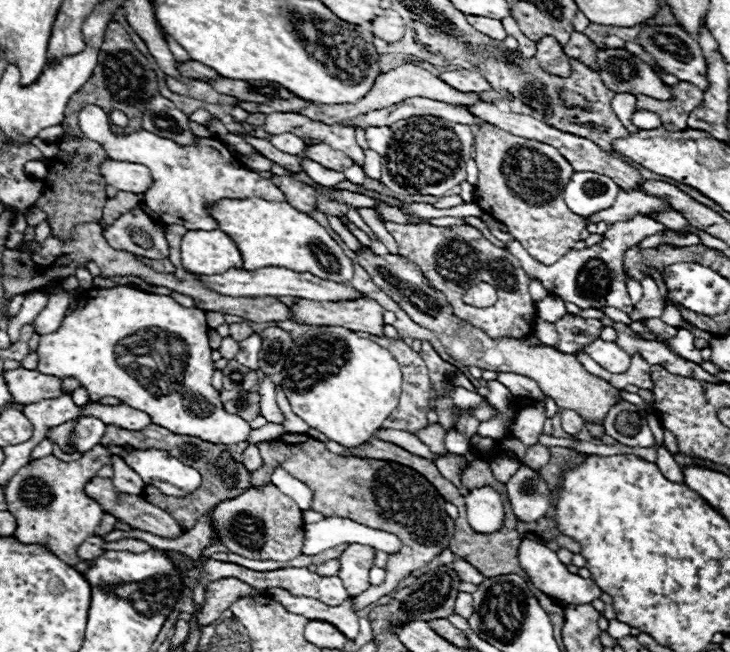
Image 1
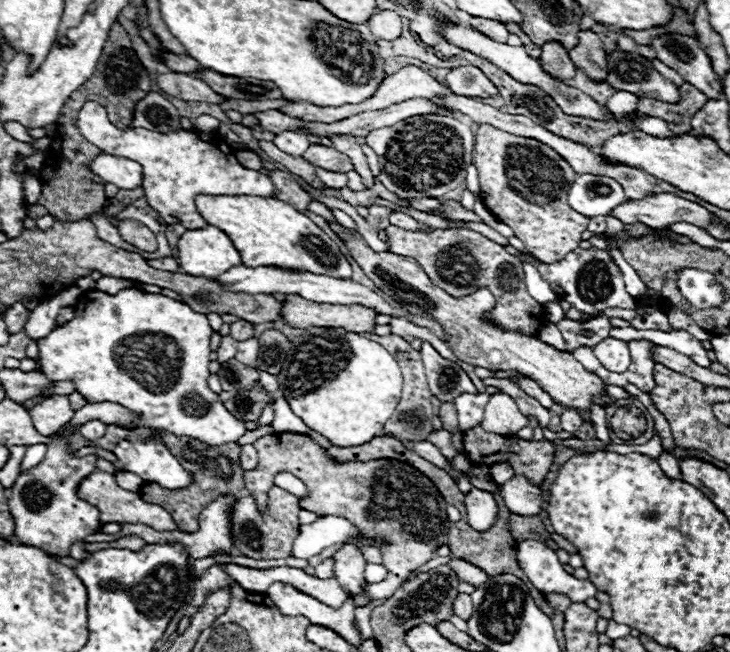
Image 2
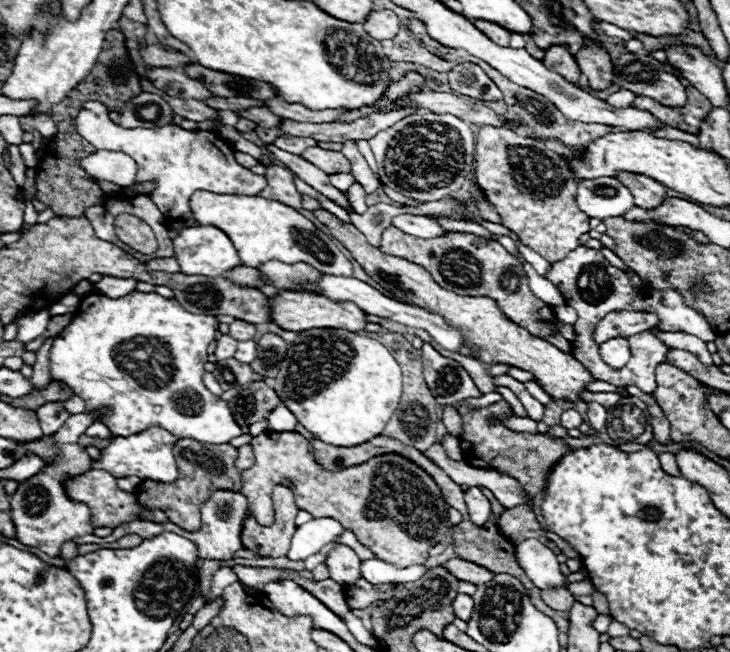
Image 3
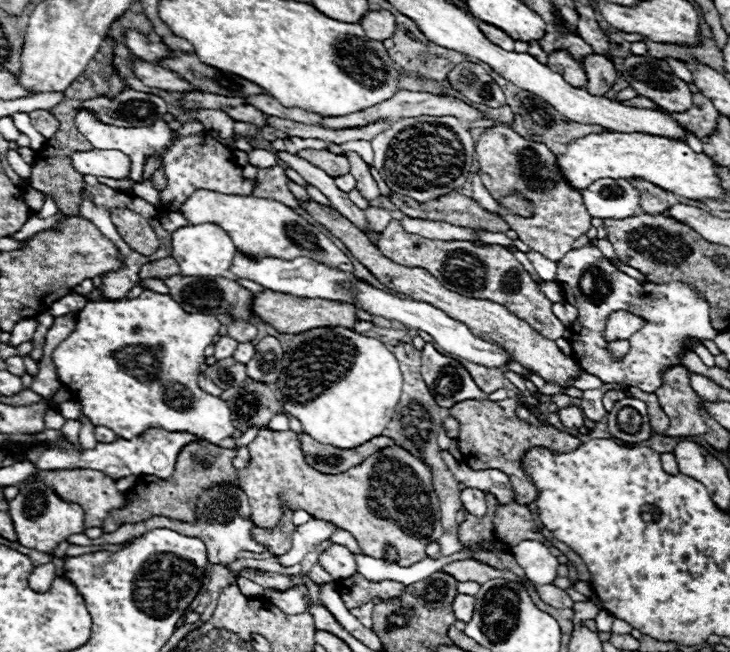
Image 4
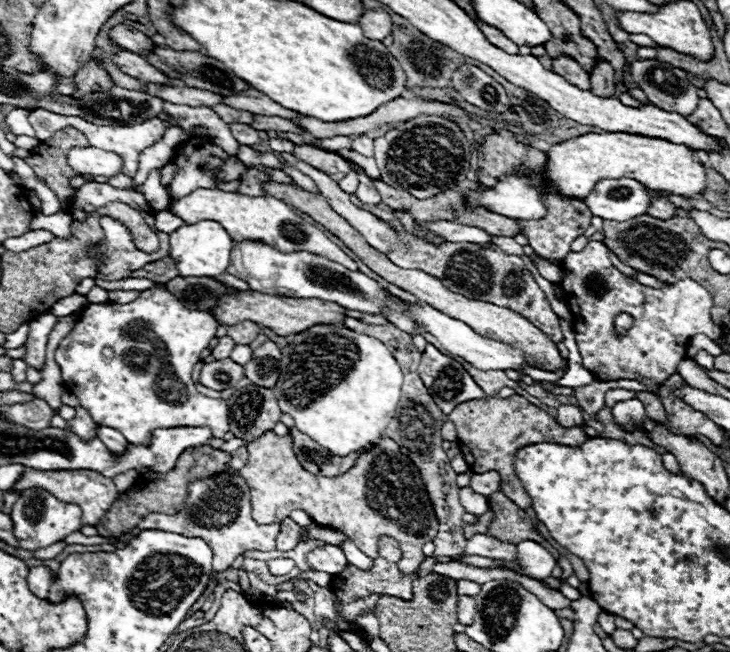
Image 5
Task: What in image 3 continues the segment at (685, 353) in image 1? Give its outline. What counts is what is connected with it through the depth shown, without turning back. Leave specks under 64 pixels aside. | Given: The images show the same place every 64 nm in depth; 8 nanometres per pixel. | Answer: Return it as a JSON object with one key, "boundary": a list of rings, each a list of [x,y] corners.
{"boundary":[[[660,332],[658,334],[660,340],[664,340],[664,344],[678,350],[688,350],[690,354],[694,354],[700,362],[704,362],[706,366],[712,366],[712,356],[706,350],[706,344],[702,340],[698,340],[696,336],[684,332]]]}

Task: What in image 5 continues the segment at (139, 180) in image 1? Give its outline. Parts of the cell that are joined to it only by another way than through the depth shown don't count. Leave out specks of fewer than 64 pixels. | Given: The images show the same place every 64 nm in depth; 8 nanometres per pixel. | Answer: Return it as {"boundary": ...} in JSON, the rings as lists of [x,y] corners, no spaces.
{"boundary":[[[72,148],[68,154],[68,164],[78,174],[90,174],[90,176],[106,176],[112,178],[122,172],[122,156],[116,152],[106,152],[100,148]]]}

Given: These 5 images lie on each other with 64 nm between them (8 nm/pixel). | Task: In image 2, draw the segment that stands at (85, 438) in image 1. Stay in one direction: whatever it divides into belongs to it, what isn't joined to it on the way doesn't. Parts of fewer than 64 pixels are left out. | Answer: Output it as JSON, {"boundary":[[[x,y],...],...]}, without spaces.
{"boundary":[[[90,420],[90,422],[86,422],[86,424],[80,426],[80,434],[82,434],[86,440],[90,440],[90,442],[102,438],[104,432],[106,432],[106,424],[100,422],[100,420]]]}

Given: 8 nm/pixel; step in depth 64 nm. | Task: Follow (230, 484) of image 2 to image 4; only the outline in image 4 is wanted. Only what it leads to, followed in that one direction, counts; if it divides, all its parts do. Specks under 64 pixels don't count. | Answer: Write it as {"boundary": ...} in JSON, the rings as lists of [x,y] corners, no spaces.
{"boundary":[[[190,442],[190,444],[182,446],[180,468],[176,468],[174,476],[170,476],[168,482],[148,482],[148,488],[144,488],[144,484],[136,484],[126,494],[128,506],[124,510],[112,512],[106,518],[102,530],[114,532],[114,528],[118,528],[120,524],[132,524],[138,520],[146,520],[148,516],[154,516],[154,514],[162,514],[162,516],[170,516],[172,520],[196,524],[196,520],[198,520],[196,518],[196,502],[202,492],[206,492],[218,484],[240,484],[236,468],[232,466],[234,456],[236,456],[234,448],[220,448],[220,446],[206,444],[206,442]]]}

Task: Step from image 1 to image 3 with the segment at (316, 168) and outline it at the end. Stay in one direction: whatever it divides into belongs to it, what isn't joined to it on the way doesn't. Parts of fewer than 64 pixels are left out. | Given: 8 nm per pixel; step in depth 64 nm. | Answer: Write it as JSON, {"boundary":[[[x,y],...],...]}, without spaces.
{"boundary":[[[328,174],[328,180],[330,180],[330,184],[334,186],[334,188],[338,188],[338,190],[348,190],[350,188],[350,184],[352,184],[352,174]]]}

